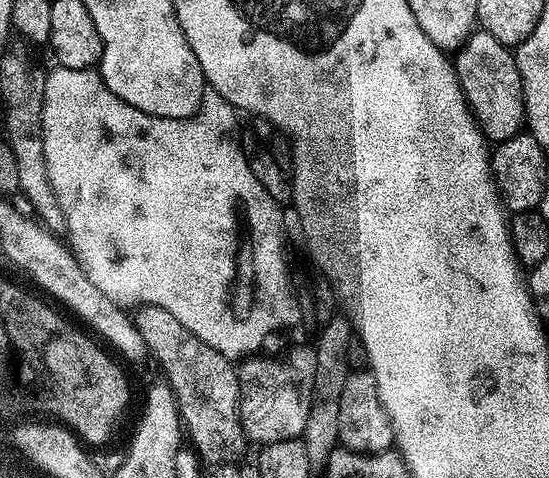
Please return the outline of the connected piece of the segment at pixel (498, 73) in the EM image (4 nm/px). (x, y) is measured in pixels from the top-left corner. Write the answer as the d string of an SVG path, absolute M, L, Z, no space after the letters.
M478 28L463 46L458 47L453 63L470 113L478 121L483 136L494 144L516 136L524 126L526 105L522 95L522 77L511 47L500 44L496 36Z

